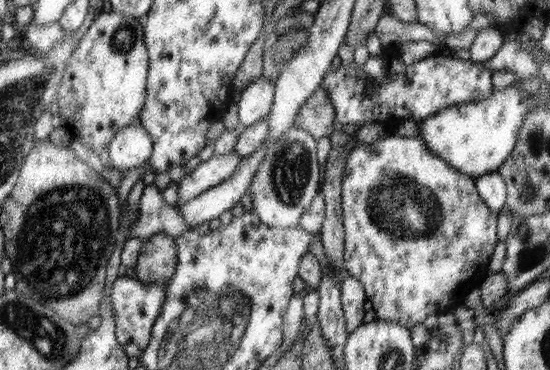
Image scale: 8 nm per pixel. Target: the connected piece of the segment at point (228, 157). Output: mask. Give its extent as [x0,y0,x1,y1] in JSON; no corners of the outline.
[175,150,241,209]

